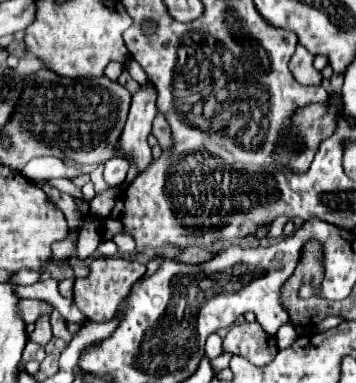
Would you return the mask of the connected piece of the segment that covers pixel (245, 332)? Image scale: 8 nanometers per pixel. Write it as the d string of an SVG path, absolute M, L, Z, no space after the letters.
M239 322L223 338L223 352L243 356L255 366L265 366L275 358L277 342L257 322Z

